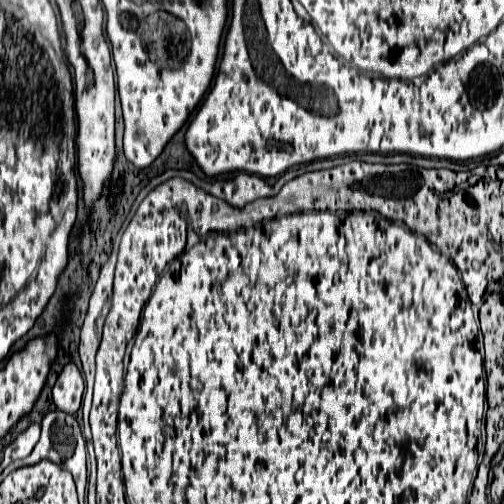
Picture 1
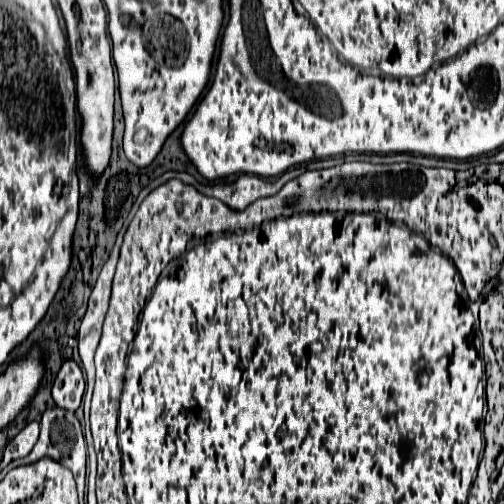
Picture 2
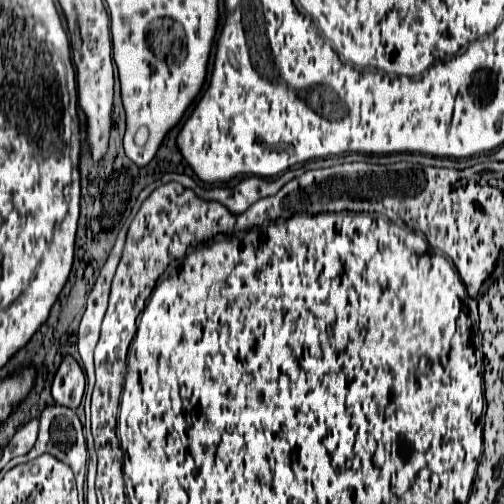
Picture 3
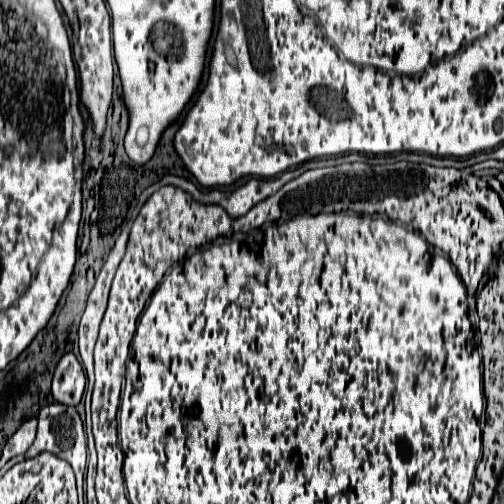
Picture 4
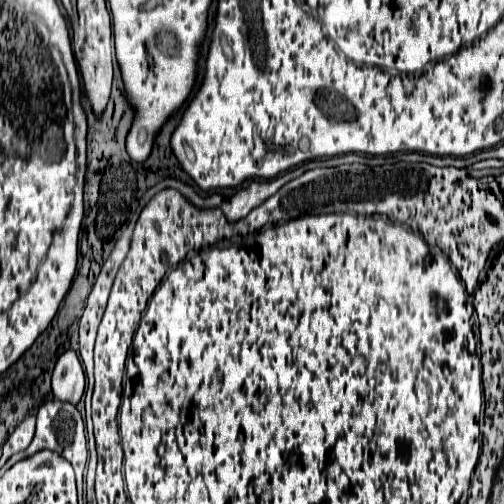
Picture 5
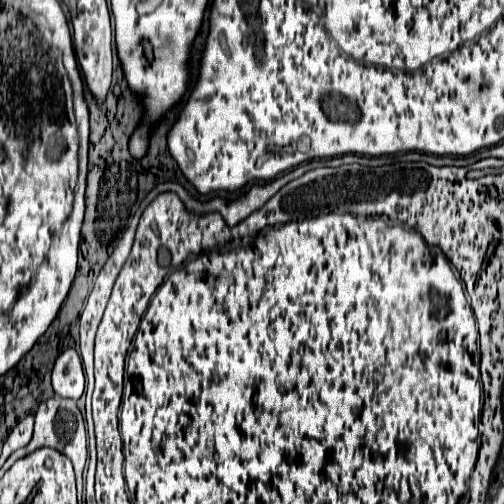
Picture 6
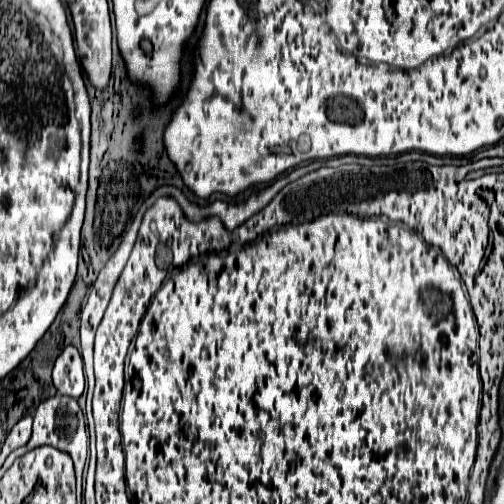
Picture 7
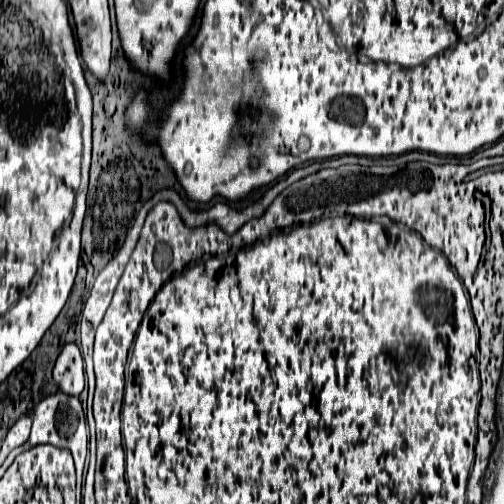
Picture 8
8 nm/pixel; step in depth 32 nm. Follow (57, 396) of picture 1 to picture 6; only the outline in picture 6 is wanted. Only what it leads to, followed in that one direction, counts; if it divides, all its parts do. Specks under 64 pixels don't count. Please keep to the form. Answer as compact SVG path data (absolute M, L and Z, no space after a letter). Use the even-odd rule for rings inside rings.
M74 348L64 350L54 364L52 370L52 386L58 396L78 400L84 394L84 370L82 370L82 358Z

